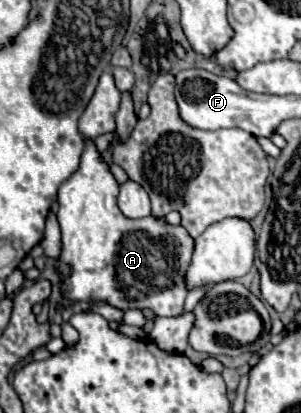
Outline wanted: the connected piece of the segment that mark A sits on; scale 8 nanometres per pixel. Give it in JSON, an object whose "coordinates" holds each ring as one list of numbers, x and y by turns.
{"coordinates":[[91,140,85,142,85,152,81,156,81,164,77,172,71,174,59,188,59,212,61,224,61,254,55,260,55,270,61,274,61,294,71,302,105,302,119,310,151,310,157,316,179,316,183,312,183,302,187,296,185,272,191,262,195,240,189,232,179,224,171,226,165,218,155,220,131,220,123,216,117,206,117,180,109,172,109,166,101,160,95,144]]}

